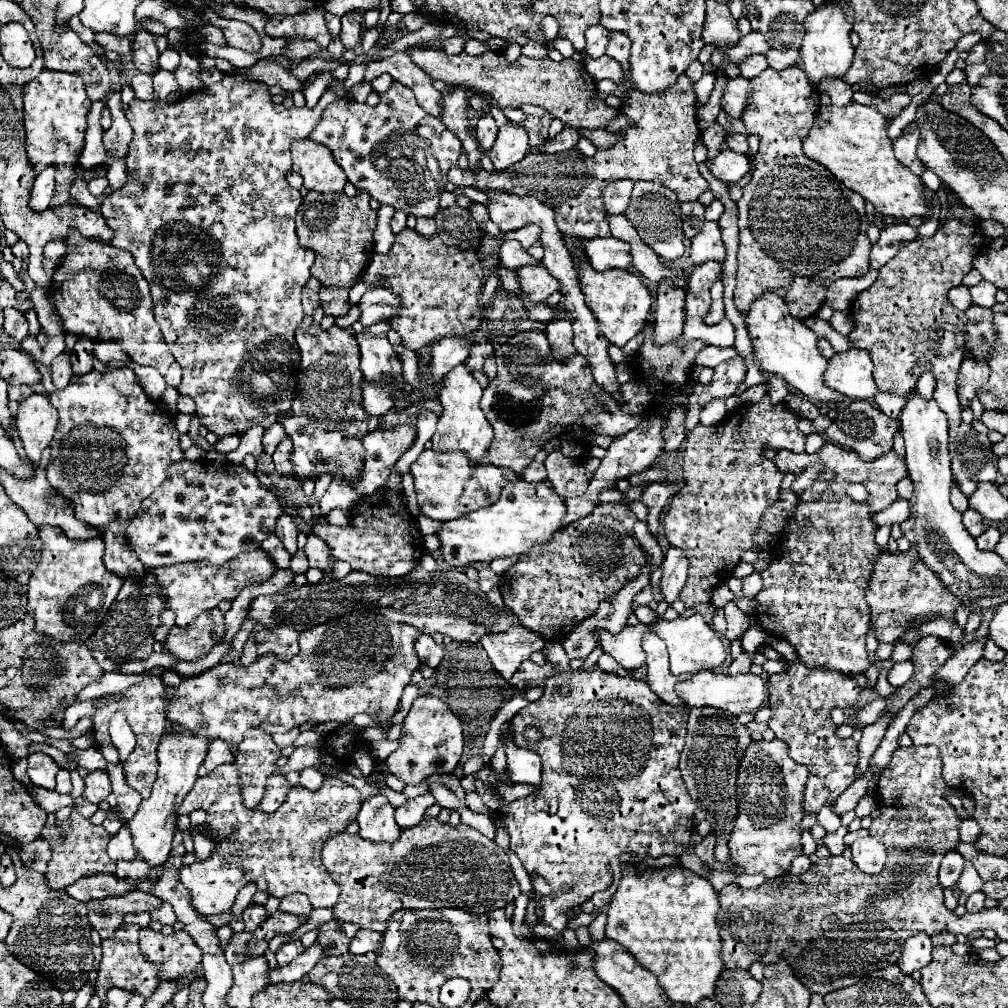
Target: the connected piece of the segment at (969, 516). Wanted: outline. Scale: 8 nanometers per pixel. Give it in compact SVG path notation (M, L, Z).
M967 509L967 511L963 513L963 525L965 525L965 529L971 533L971 537L979 537L979 535L985 531L985 527L983 527L983 517L981 517L981 513L977 513L975 509Z

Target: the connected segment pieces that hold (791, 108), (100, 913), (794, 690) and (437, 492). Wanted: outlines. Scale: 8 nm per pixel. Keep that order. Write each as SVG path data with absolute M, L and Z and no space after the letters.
M767 67L763 73L759 73L759 77L753 77L751 79L753 83L753 89L755 89L755 95L751 97L751 105L747 105L745 109L745 115L743 115L743 123L747 127L749 133L755 133L759 135L761 139L761 145L759 145L759 151L755 155L755 171L753 171L753 177L751 181L743 187L743 197L739 199L737 207L739 207L739 269L737 269L737 287L735 287L735 307L737 311L741 313L741 317L745 319L745 315L749 313L751 309L751 303L755 299L759 299L765 291L769 289L785 289L785 303L789 307L789 313L799 319L799 321L805 321L809 317L813 317L819 307L823 305L825 301L825 293L827 293L827 287L835 281L835 279L841 279L841 277L861 277L869 271L869 251L871 251L871 241L867 237L867 219L865 219L865 199L861 195L857 195L855 191L847 189L841 181L837 181L833 177L833 173L829 173L821 163L809 159L805 153L803 153L803 141L805 137L809 135L811 127L815 125L815 117L819 113L819 93L817 89L807 81L807 75L803 73L803 69L799 67L787 67L783 71L775 71L771 67Z
M131 891L119 897L90 900L86 904L87 917L91 927L99 933L101 939L107 939L123 923L123 915L131 911L149 911L151 907L159 907L159 903L161 899L151 897L149 893Z
M801 661L791 663L789 671L769 677L769 707L773 711L773 715L769 719L769 729L773 729L779 739L789 743L789 755L797 763L805 763L811 771L809 781L805 785L805 795L803 795L805 813L819 813L821 807L825 807L825 805L835 807L835 801L839 799L839 795L857 777L857 765L859 765L857 743L853 739L837 737L837 733L835 733L837 725L831 721L831 711L835 707L847 709L847 707L855 705L859 691L861 689L855 685L855 681L851 681L851 677L843 677L843 673L831 673L829 669L811 669L811 667L803 665Z
M433 449L423 451L409 471L413 475L421 513L439 521L451 521L495 503L503 485L517 477L513 469L495 467L491 463L483 463L479 465L479 469L471 469L471 463L467 461L467 457L463 457L463 453L439 453Z

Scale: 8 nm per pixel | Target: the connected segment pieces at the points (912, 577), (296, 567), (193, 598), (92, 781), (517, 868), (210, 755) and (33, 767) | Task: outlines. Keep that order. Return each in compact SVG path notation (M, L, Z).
M909 549L907 553L895 555L883 551L879 555L867 589L867 605L871 609L871 623L881 643L895 643L903 635L903 631L907 631L915 617L937 615L941 619L953 621L957 607L965 607L963 601L959 601L943 585L943 581L935 577L935 573L925 565L917 549Z
M297 549L297 553L293 555L291 559L291 569L299 575L299 573L307 573L309 569L309 563L307 563L307 557L305 557L305 551L303 549Z
M263 549L241 553L239 557L235 557L235 561L229 561L223 567L199 561L199 563L177 563L153 569L157 583L163 587L163 593L169 601L169 609L173 609L177 615L175 623L179 627L187 627L193 619L197 619L201 613L209 609L215 609L221 601L233 601L243 587L267 581L275 571L277 571L275 561Z
M97 769L91 771L85 777L85 799L89 799L91 803L101 803L107 799L107 795L111 793L111 781L109 781L109 773L105 769Z
M512 850L507 851L506 854L509 858L509 863L520 886L521 892L526 893L530 898L533 898L533 885L529 879L530 876L520 862L518 856Z
M213 739L211 745L209 745L209 751L207 751L207 757L205 757L205 769L207 771L213 771L217 765L221 763L233 763L235 757L231 755L229 751L229 745L221 739Z
M31 753L27 761L29 761L27 773L31 777L31 783L43 789L55 789L55 775L59 771L57 763L45 753Z

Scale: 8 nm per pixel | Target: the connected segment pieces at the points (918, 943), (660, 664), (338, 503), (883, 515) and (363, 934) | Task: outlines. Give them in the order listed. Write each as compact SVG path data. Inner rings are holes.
M917 933L905 941L905 947L903 947L903 953L901 953L897 965L901 967L903 973L911 975L913 971L919 971L923 965L927 965L931 961L931 949L933 949L933 943L931 943L929 935Z
M643 637L643 649L647 653L647 667L649 667L649 675L647 675L647 683L651 687L651 691L657 693L657 697L673 707L689 709L687 703L683 703L677 693L675 693L675 685L679 683L679 677L671 675L669 671L669 657L667 657L667 647L659 637Z
M335 473L333 481L320 500L319 509L322 515L327 515L334 508L351 511L361 499L352 487L341 481L341 473Z
M898 497L889 509L871 515L872 521L877 526L885 524L901 524L910 517L911 504L908 500Z
M359 929L355 939L349 945L349 951L355 953L355 955L365 955L369 951L377 951L379 945L381 945L381 939L383 939L383 933L369 931L369 929Z

